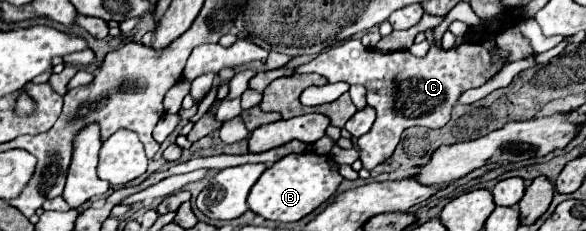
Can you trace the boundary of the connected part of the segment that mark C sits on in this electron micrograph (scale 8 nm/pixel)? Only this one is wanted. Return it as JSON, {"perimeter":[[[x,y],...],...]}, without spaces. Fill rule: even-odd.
{"perimeter":[[[432,29],[428,31],[428,41],[430,41],[430,51],[426,53],[426,57],[414,57],[410,51],[380,53],[376,49],[366,49],[358,39],[348,39],[320,53],[310,63],[294,69],[296,73],[324,75],[330,83],[346,81],[366,87],[368,91],[366,99],[376,109],[376,121],[372,129],[358,139],[360,159],[366,169],[374,169],[378,163],[386,161],[392,155],[392,151],[400,143],[400,135],[404,129],[412,125],[422,125],[430,129],[444,127],[444,123],[448,123],[450,119],[450,109],[458,101],[460,93],[470,87],[484,85],[494,73],[500,71],[500,67],[508,57],[508,53],[500,49],[500,55],[504,59],[496,65],[490,65],[490,55],[480,43],[478,45],[462,43],[446,51],[440,45],[436,45]],[[398,95],[400,95],[400,109],[396,107]]]}

